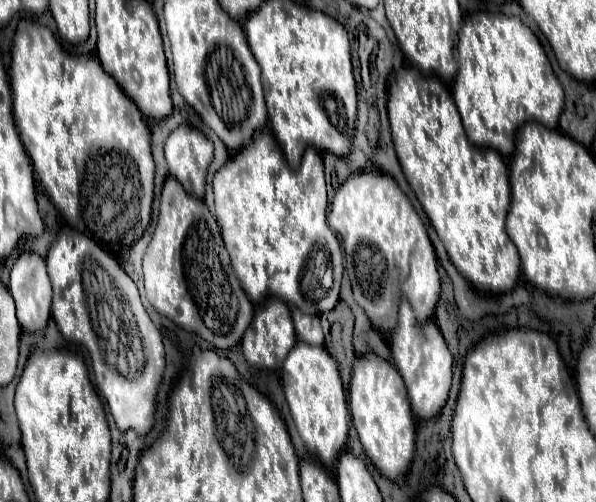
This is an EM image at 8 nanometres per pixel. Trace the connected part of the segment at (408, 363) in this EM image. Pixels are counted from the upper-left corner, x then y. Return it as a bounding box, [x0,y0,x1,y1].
[391,297,453,421]

